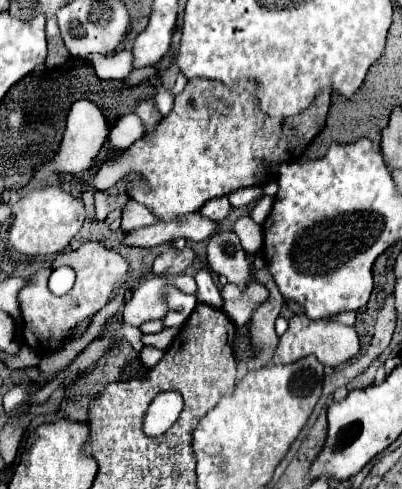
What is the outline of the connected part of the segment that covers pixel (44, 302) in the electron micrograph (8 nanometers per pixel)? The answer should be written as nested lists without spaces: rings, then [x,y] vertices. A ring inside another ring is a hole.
[[[84,242],[78,250],[58,254],[52,268],[42,268],[28,278],[28,284],[18,292],[20,312],[22,312],[22,340],[24,346],[32,348],[36,354],[52,354],[60,350],[72,336],[80,322],[90,320],[100,308],[110,302],[114,288],[126,278],[128,262],[116,250],[106,248],[100,242]],[[58,266],[70,266],[76,272],[74,288],[64,294],[56,296],[48,290],[48,276]]]

